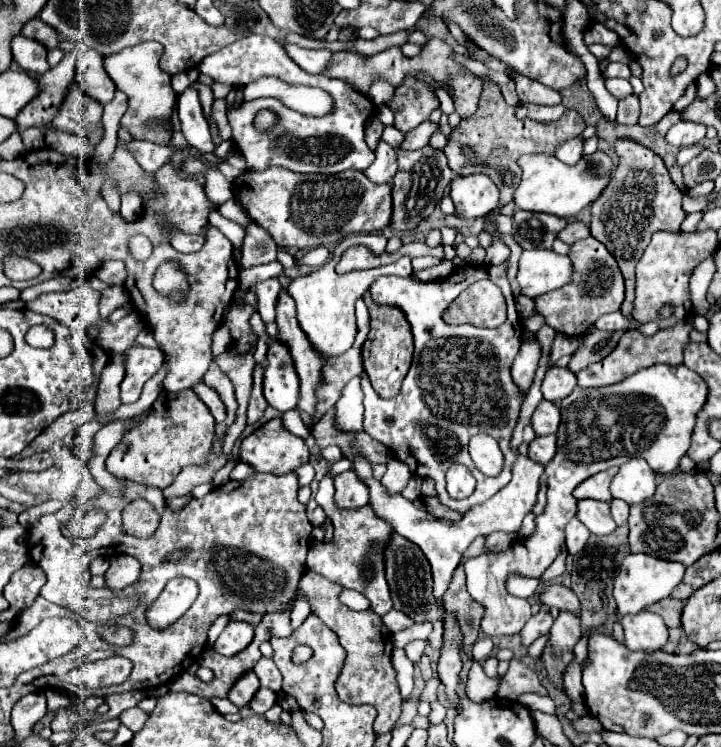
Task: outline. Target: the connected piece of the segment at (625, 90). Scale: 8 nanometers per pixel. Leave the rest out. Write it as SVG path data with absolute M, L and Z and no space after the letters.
M606 79L606 89L616 97L616 99L624 99L630 97L634 93L632 85L626 79Z

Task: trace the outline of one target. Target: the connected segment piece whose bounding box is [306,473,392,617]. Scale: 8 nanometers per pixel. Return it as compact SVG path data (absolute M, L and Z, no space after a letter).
M326 473L320 481L320 489L316 493L316 501L322 505L324 513L334 525L334 537L328 543L314 543L308 549L306 567L324 575L328 581L342 585L346 589L354 589L362 593L370 601L370 611L378 617L384 617L392 609L391 593L384 577L384 545L392 533L392 527L378 519L374 511L366 505L358 511L342 511L334 505L334 475Z

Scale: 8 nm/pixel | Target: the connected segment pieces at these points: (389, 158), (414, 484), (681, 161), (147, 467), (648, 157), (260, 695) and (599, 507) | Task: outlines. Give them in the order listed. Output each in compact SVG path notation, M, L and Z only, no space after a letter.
M380 139L376 147L376 161L364 173L368 175L368 179L372 179L372 183L390 183L396 171L398 171L396 151L386 141Z
M412 477L412 479L410 479L410 483L406 485L406 489L402 491L402 497L406 497L406 499L414 501L414 499L420 495L420 485L422 485L422 481L420 481L418 477Z
M698 145L688 147L688 149L680 149L680 153L678 153L678 157L676 157L678 167L684 167L684 165L686 165L690 159L694 159L700 151L702 151L702 147L698 147Z
M192 389L172 393L172 397L168 391L160 391L148 415L140 419L136 427L130 427L122 441L110 451L106 469L114 469L118 479L130 479L150 487L166 489L174 483L184 465L204 463L204 455L212 447L212 441L214 417Z
M628 139L616 141L616 153L620 159L616 165L616 171L608 187L602 191L600 199L592 203L590 231L594 239L598 239L614 255L614 259L620 265L620 271L626 279L626 299L622 303L622 313L630 317L632 301L634 301L636 261L640 259L646 245L650 243L650 237L656 231L680 231L680 225L686 219L686 213L682 209L680 189L672 183L664 167L664 161L656 153Z
M260 687L260 689L256 691L256 695L252 697L250 709L252 709L254 713L258 713L258 715L264 715L276 701L278 701L278 697L276 697L274 691L270 691L270 689L266 689L266 687Z
M594 499L578 501L576 517L594 535L610 535L616 529L616 523L614 523L614 519L610 515L610 507L604 501L594 501Z

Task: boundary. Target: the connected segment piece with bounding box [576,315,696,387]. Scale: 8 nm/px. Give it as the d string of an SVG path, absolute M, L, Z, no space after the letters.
M688 315L688 319L682 319L680 323L668 327L668 329L660 329L656 335L646 337L640 331L628 331L622 335L620 343L614 347L614 351L604 357L598 363L588 365L584 371L580 371L578 377L578 385L580 387L606 387L606 385L614 385L626 377L630 377L632 373L656 365L656 363L666 363L666 365L682 365L682 351L684 345L688 343L688 335L694 329L694 317L696 315Z

